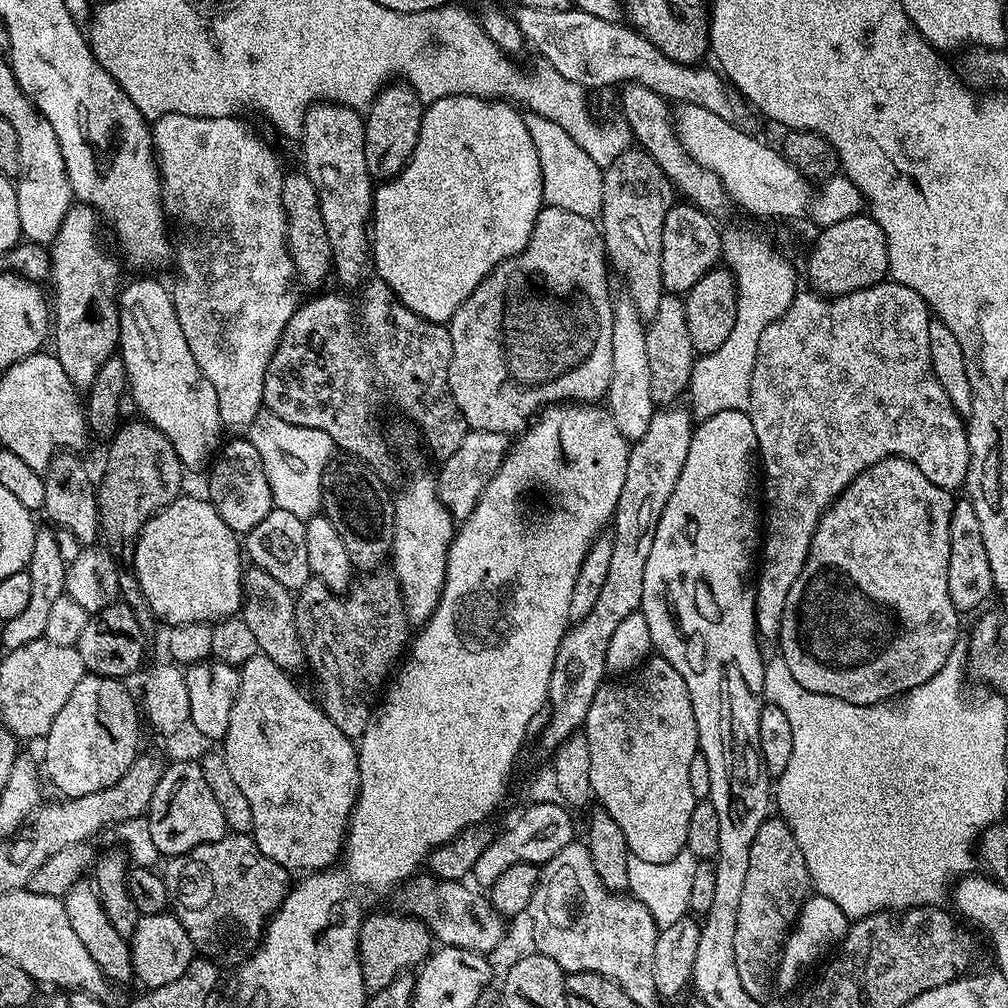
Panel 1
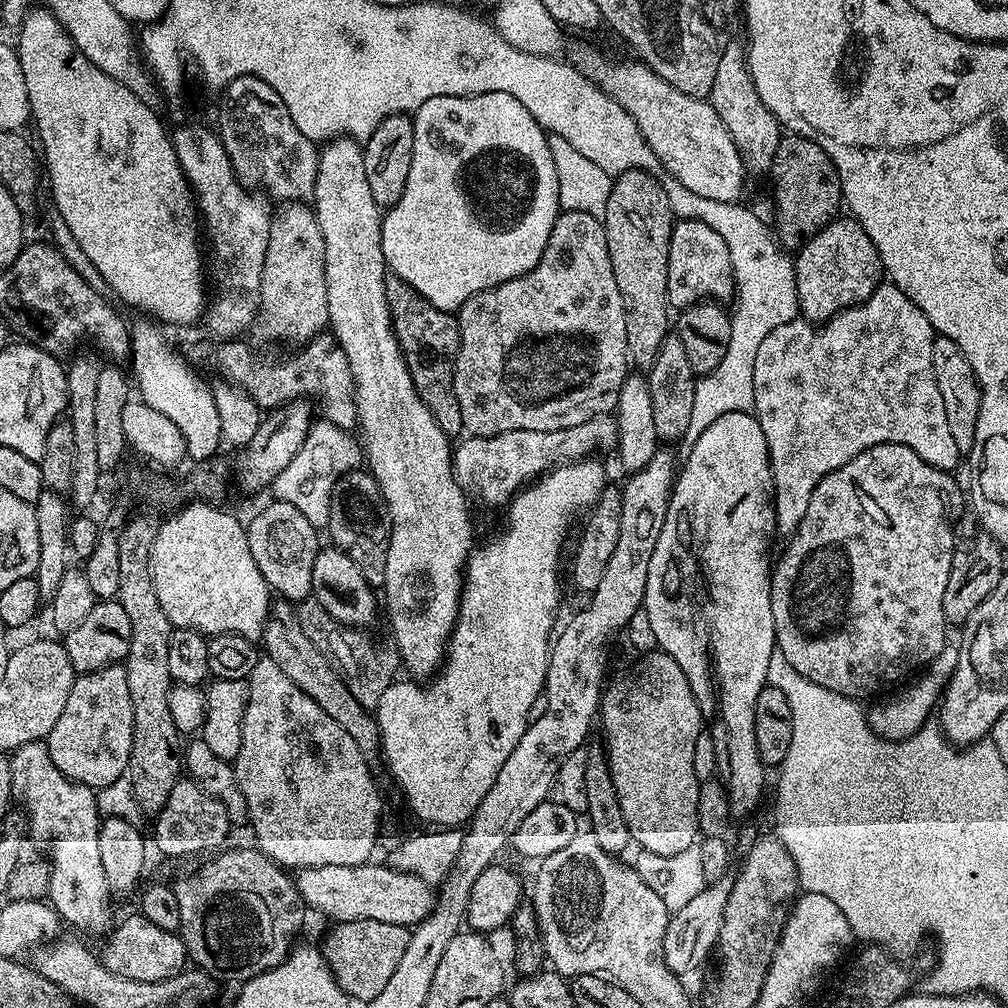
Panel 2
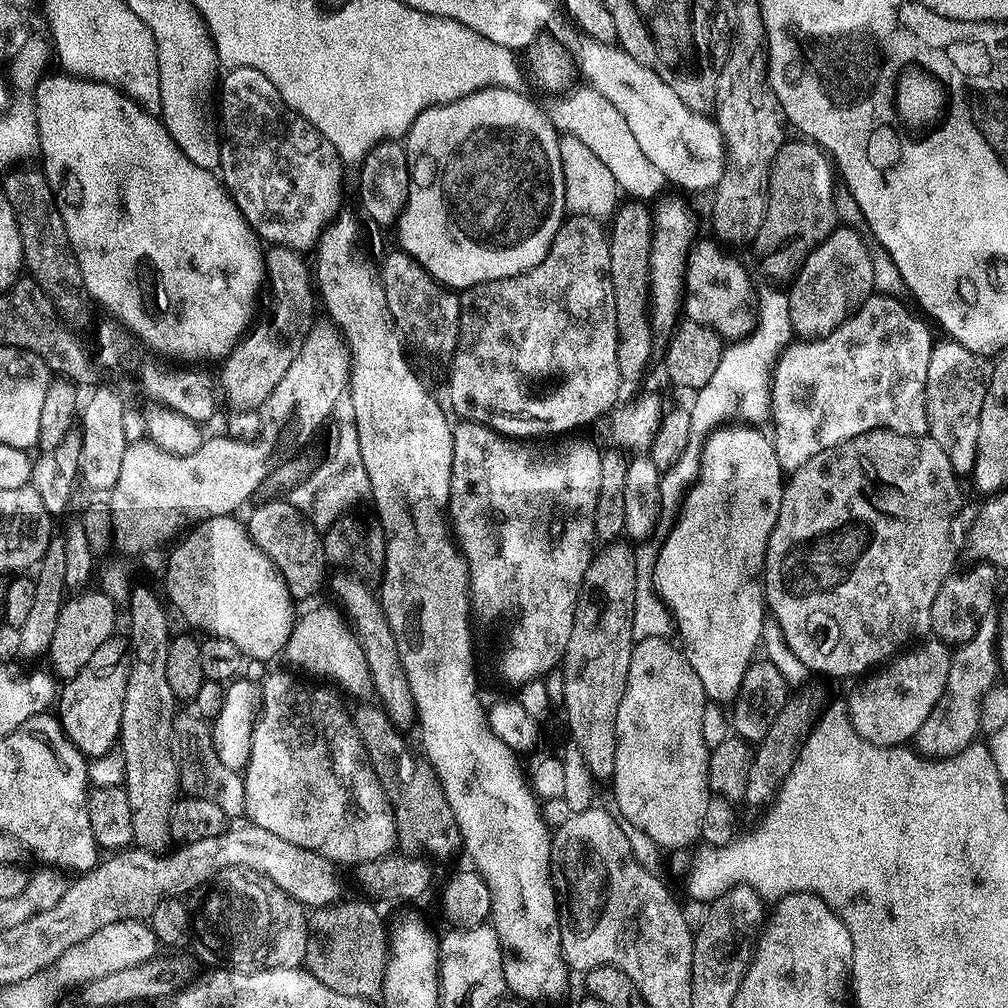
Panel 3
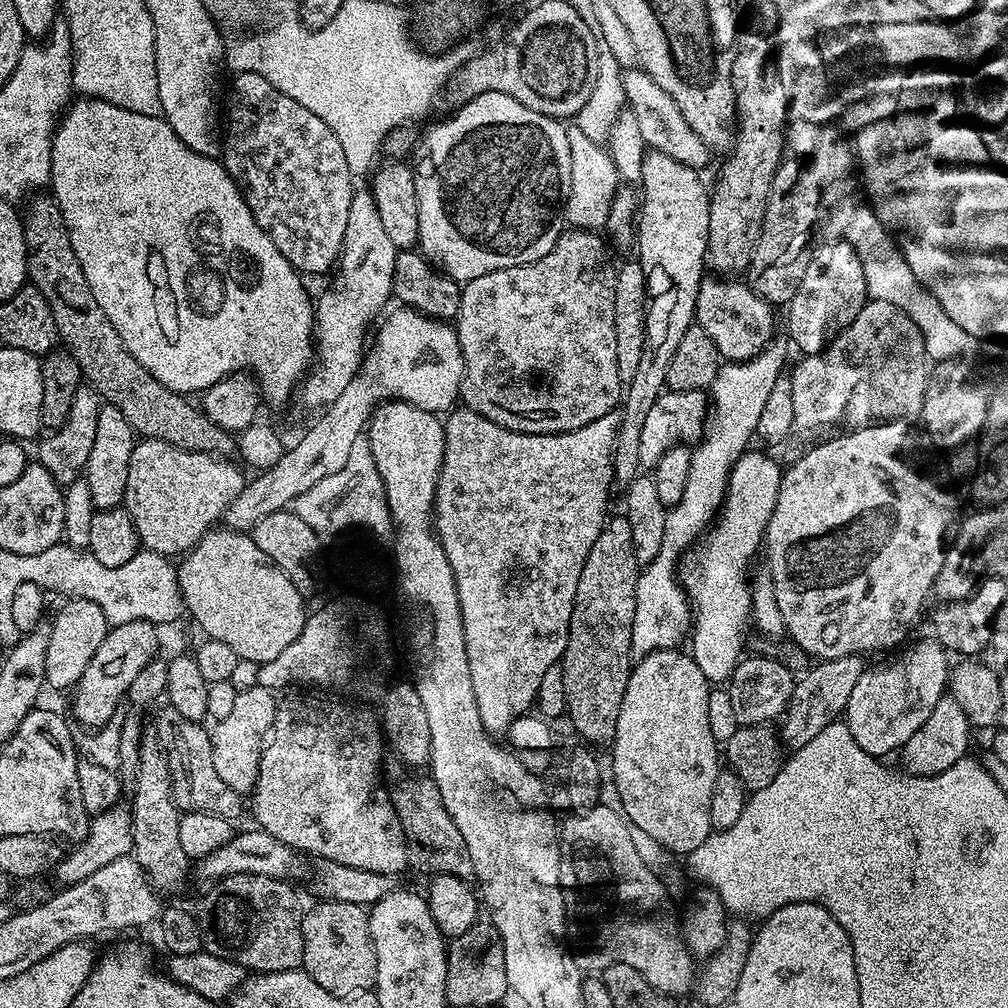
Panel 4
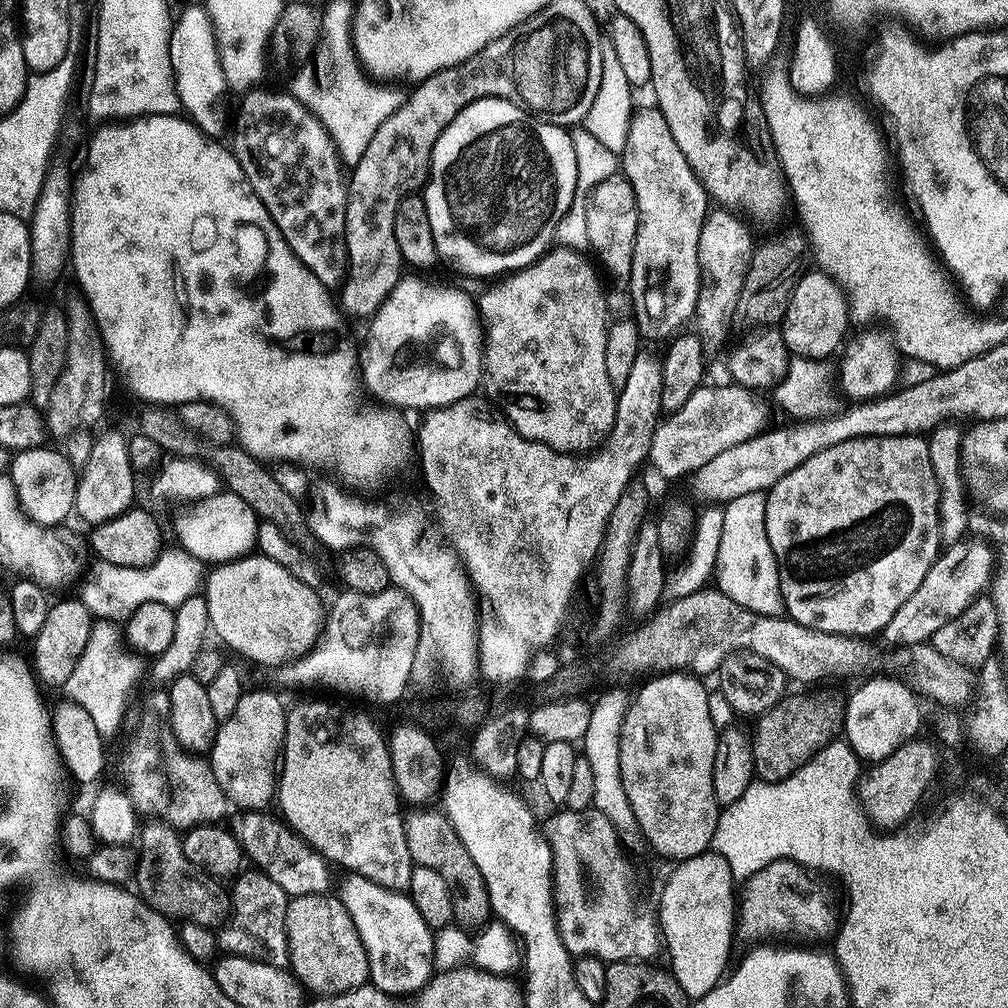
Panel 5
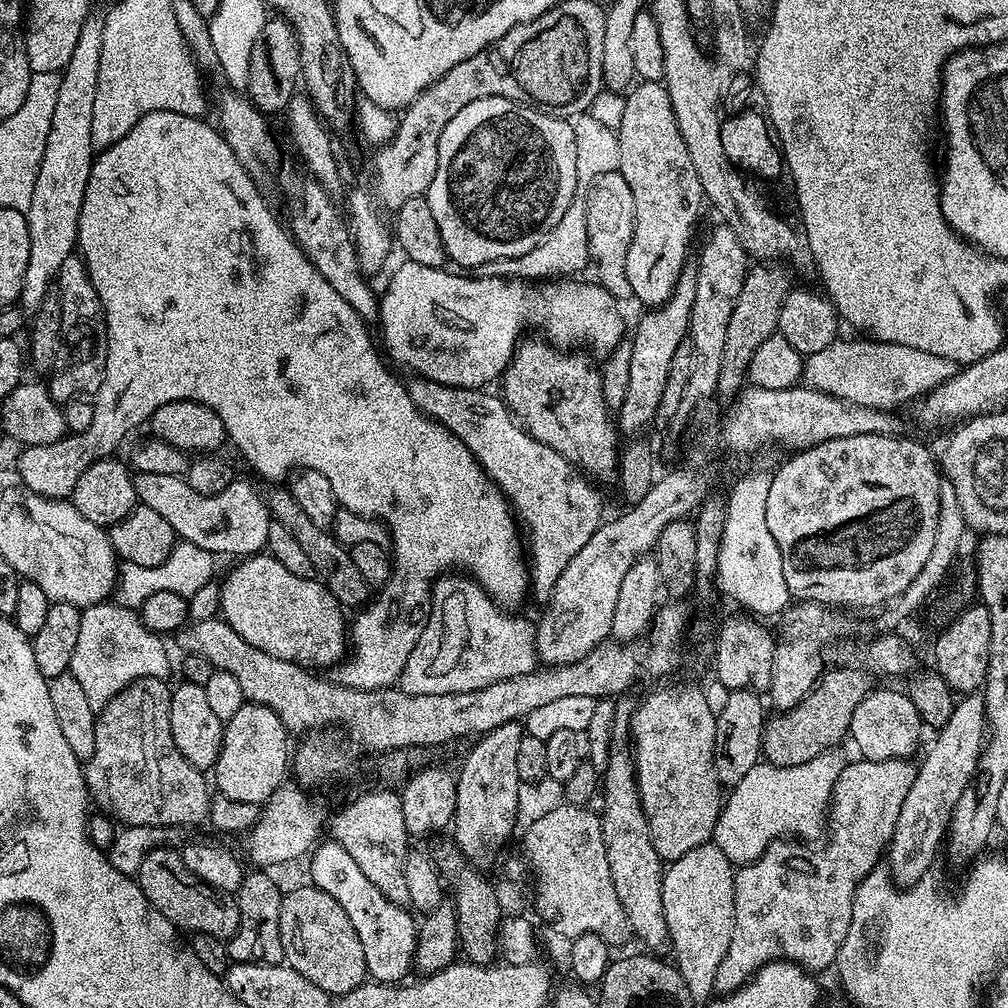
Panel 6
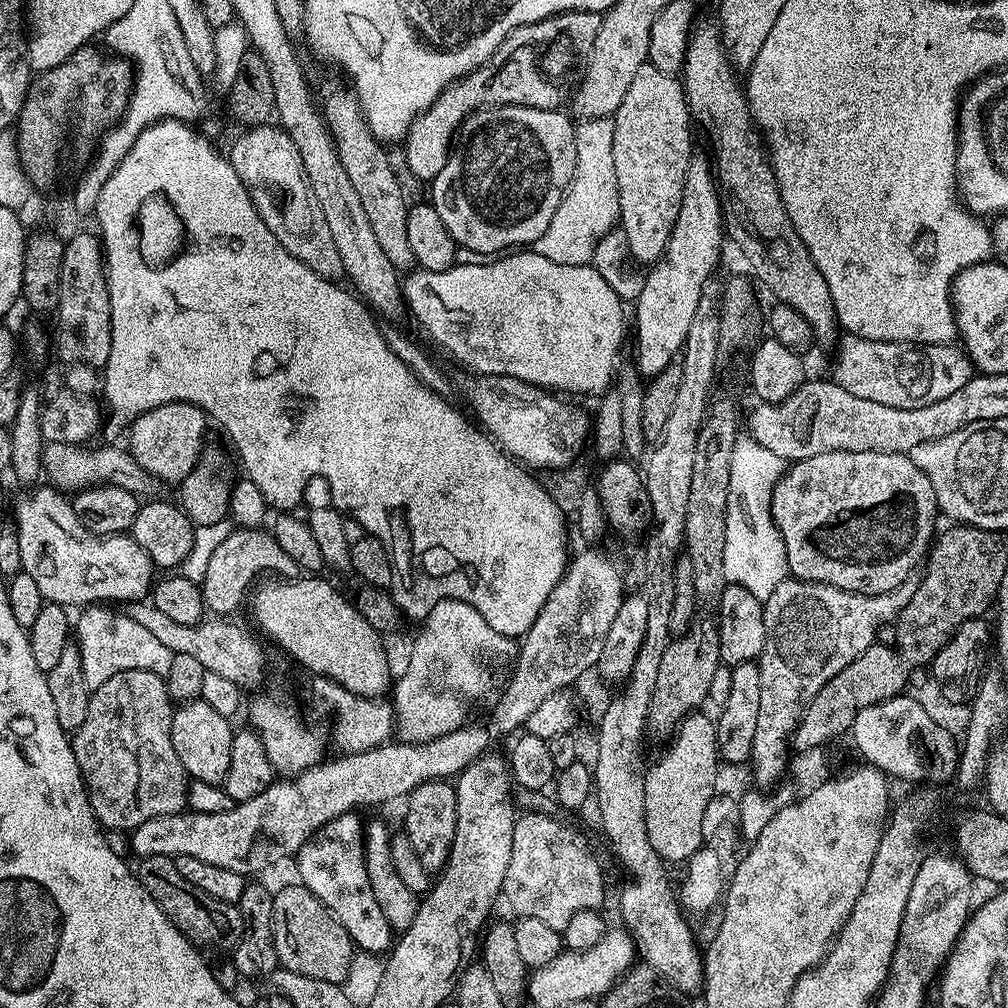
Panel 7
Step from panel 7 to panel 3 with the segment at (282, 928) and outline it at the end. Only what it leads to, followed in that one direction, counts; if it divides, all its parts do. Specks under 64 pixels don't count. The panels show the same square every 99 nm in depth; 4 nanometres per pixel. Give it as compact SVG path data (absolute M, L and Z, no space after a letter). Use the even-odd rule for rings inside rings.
M342 904L317 909L308 917L308 945L304 964L330 990L363 1000L379 997L390 953L390 928L368 904Z

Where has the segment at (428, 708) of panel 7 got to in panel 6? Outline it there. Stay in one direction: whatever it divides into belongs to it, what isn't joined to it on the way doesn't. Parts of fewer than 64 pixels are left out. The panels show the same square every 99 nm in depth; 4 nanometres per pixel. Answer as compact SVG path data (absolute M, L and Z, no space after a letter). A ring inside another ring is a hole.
M452 574L447 580L452 589L448 592L444 582L437 583L435 595L445 595L446 603L460 603L461 608L452 617L440 617L436 610L428 613L424 627L412 644L399 687L414 693L473 692L505 680L507 676L523 676L533 671L538 664L535 627L524 620L508 621L496 601L471 579ZM479 667L484 668L484 672L480 672Z

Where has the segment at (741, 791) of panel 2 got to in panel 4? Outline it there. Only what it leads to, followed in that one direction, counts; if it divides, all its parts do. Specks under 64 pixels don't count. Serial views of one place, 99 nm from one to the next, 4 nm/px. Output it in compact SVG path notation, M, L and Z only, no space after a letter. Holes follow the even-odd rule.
M745 451L737 459L728 475L728 493L724 495L724 504L710 531L703 537L704 546L697 554L696 561L682 572L682 584L694 617L690 625L690 655L694 662L698 662L698 670L702 670L710 682L731 680L732 672L742 659L745 649L740 639L744 631L750 628L752 614L750 576L744 571L748 568L748 559L759 548L761 551L770 516L774 514L774 506L778 502L781 465L776 465L770 457L760 452L752 451Z

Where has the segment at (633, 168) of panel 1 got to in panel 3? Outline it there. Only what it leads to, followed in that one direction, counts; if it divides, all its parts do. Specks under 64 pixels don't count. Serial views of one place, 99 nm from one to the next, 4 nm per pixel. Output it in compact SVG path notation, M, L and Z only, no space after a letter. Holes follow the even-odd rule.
M635 198L621 203L610 220L611 285L614 286L615 317L618 325L618 368L623 385L636 386L644 378L654 352L655 332L650 322L650 258L655 234L654 212Z

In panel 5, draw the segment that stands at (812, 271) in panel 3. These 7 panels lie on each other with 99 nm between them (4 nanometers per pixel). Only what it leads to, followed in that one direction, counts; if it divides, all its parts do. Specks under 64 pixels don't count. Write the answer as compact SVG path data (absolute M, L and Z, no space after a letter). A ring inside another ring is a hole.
M805 271L797 280L796 289L790 298L790 306L782 321L782 331L786 346L792 356L824 362L827 361L827 356L834 355L835 357L841 351L849 335L850 313L848 297L845 296L844 289L827 272L815 271Z

